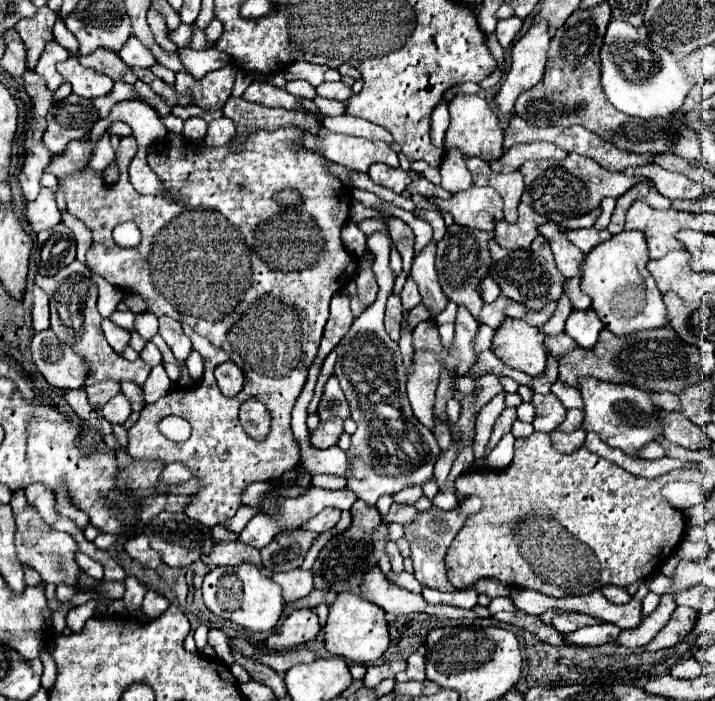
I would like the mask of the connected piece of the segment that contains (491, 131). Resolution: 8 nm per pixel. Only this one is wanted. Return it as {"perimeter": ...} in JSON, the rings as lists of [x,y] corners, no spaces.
{"perimeter":[[[454,96],[450,102],[450,126],[444,136],[444,148],[458,148],[466,158],[478,156],[486,162],[498,160],[502,156],[502,140],[504,130],[500,128],[498,116],[490,110],[488,102],[482,96]]]}

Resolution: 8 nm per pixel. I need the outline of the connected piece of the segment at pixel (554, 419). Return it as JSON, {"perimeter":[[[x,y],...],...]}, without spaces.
{"perimeter":[[[552,392],[546,394],[546,396],[534,394],[532,402],[536,406],[534,430],[538,430],[538,432],[552,432],[552,430],[556,430],[564,422],[566,408],[562,406],[562,402]]]}

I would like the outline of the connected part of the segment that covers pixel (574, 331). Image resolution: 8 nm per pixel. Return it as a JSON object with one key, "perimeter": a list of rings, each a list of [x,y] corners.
{"perimeter":[[[592,308],[572,310],[566,320],[566,330],[580,348],[594,348],[602,328],[604,328],[604,324],[600,322],[600,318],[596,316],[596,312]]]}

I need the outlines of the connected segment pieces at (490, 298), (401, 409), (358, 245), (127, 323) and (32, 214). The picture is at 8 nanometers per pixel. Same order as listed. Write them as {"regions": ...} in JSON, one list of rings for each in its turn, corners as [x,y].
{"regions":[[[[490,276],[482,280],[482,284],[480,284],[480,296],[482,296],[484,302],[494,302],[500,296],[500,288],[498,288],[498,284]]],[[[386,230],[376,232],[372,236],[368,236],[368,248],[374,254],[374,264],[372,264],[372,272],[376,276],[376,282],[380,286],[378,290],[378,298],[376,302],[366,308],[352,324],[352,328],[348,330],[348,334],[340,340],[340,344],[336,346],[336,366],[334,366],[334,374],[340,380],[340,386],[346,394],[346,400],[350,404],[350,412],[352,412],[352,420],[358,424],[358,430],[352,434],[352,446],[346,452],[350,466],[348,466],[348,474],[344,478],[348,478],[346,488],[352,490],[360,500],[364,500],[366,504],[376,504],[376,500],[382,494],[396,494],[400,492],[404,486],[408,484],[424,484],[434,470],[436,458],[440,456],[440,448],[436,444],[434,434],[424,428],[412,414],[408,396],[406,396],[406,370],[402,364],[402,356],[398,350],[398,344],[386,334],[384,330],[384,306],[386,306],[386,298],[392,294],[394,288],[394,272],[388,264],[388,254],[390,254],[390,236]]],[[[346,222],[346,226],[342,228],[342,242],[346,246],[346,250],[354,256],[362,256],[366,250],[366,236],[364,232],[358,228],[358,224],[354,222]]],[[[114,310],[114,312],[110,314],[110,320],[112,320],[114,324],[118,324],[118,326],[122,326],[122,328],[130,330],[130,332],[134,332],[134,314],[132,314],[130,310],[128,310],[128,312]]],[[[42,188],[38,198],[26,204],[24,216],[26,216],[26,220],[34,232],[56,226],[60,222],[60,210],[56,208],[54,192],[48,188]]]]}

